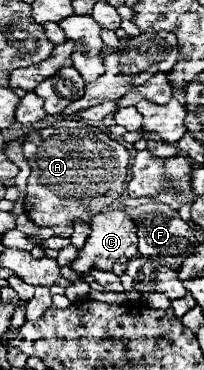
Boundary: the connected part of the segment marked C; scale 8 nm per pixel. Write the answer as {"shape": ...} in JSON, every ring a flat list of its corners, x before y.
{"shape":[[123,209,115,211,103,211,91,217,91,235,87,237,83,249,79,249,77,259,71,263,71,269,77,273,89,273,93,269,99,271,111,271,115,263,127,263,137,255,137,235,135,235,135,223,123,213]]}

